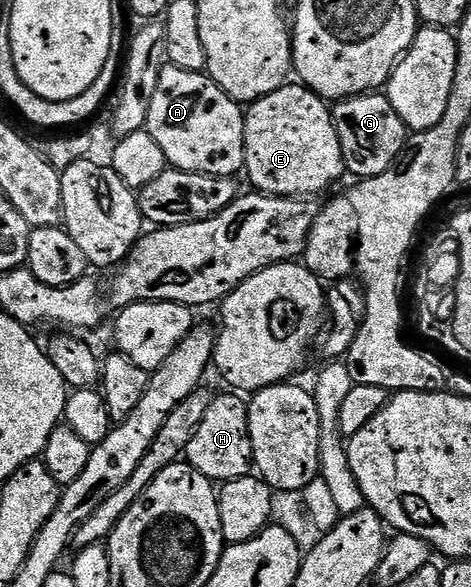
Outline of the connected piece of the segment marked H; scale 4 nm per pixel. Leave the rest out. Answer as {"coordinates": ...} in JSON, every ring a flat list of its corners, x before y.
{"coordinates":[[217,394,212,400,206,417,198,425,186,452,187,462,207,479,223,485,232,479,240,479,253,470,252,446,248,432,248,404,239,394]]}

